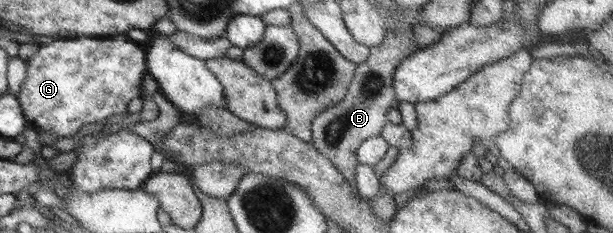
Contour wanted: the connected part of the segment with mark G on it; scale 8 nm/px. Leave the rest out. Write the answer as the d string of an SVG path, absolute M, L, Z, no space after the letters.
M125 34L78 39L60 38L40 46L39 51L28 61L27 79L19 92L18 101L30 127L55 137L67 138L76 135L85 124L108 120L113 115L126 112L132 99L142 97L146 71L146 55L140 44Z

